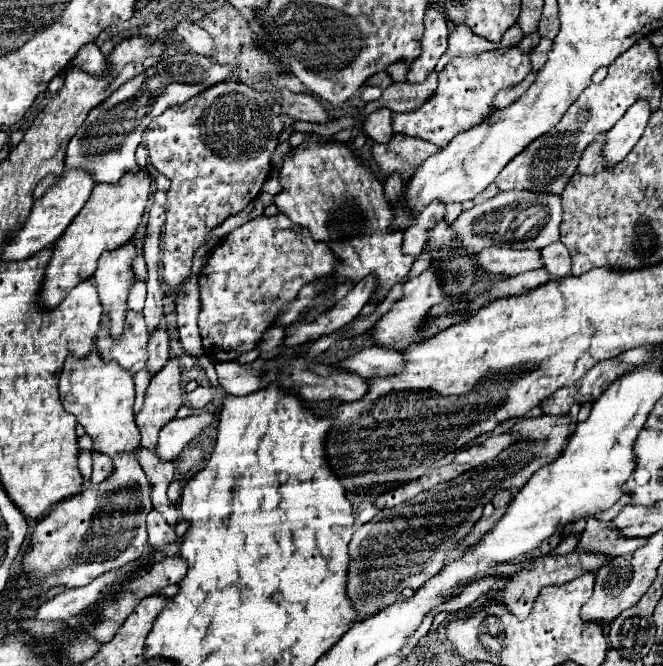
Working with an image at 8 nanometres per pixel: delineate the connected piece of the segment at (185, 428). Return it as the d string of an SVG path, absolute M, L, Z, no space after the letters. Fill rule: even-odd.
M203 410L187 418L171 420L171 424L163 426L159 434L159 442L155 448L157 458L173 460L183 450L183 446L187 446L193 438L197 438L213 422L215 422L215 410Z

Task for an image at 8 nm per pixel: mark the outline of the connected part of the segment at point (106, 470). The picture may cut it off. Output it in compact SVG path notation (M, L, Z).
M93 452L93 476L91 482L99 484L103 480L107 480L113 474L113 460L109 456L103 456L99 452Z

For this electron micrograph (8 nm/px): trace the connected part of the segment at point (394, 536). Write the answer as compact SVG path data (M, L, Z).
M541 416L541 418L521 418L513 426L513 436L531 436L531 442L517 442L511 448L503 450L499 454L501 464L483 472L465 472L457 476L449 488L433 488L427 492L421 492L419 496L391 508L391 510L381 510L371 522L359 526L349 542L349 554L351 554L351 564L349 564L349 582L347 582L347 594L351 602L355 602L355 610L359 612L361 618L377 614L377 610L389 606L395 598L395 594L403 592L405 588L411 588L417 592L439 568L445 566L445 558L455 550L455 546L471 532L475 522L483 514L483 506L493 500L495 490L507 488L507 490L519 490L527 480L535 474L535 470L543 468L543 464L551 464L551 460L559 458L559 452L563 450L563 442L569 436L569 416Z

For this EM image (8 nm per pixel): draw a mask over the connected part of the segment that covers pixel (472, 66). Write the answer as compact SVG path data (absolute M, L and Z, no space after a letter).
M509 48L505 54L483 52L473 58L453 58L443 72L439 72L439 88L433 98L429 98L421 108L405 114L393 114L395 134L413 134L421 140L433 142L445 148L455 134L465 132L485 120L491 112L491 100L503 88L519 84L531 72L529 54L519 48Z

